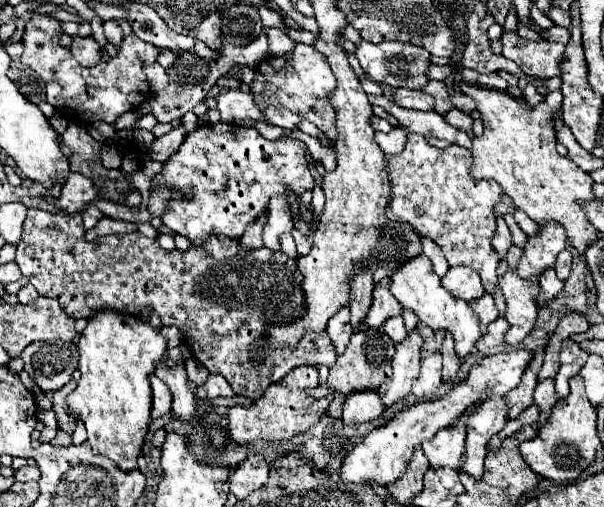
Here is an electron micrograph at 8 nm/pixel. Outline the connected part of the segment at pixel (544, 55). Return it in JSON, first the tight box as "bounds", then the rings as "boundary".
{"bounds":[503,31,565,79],"boundary":[[[503,31],[503,57],[515,61],[523,73],[539,79],[559,77],[559,61],[565,45],[547,41],[523,41],[517,33]]]}

